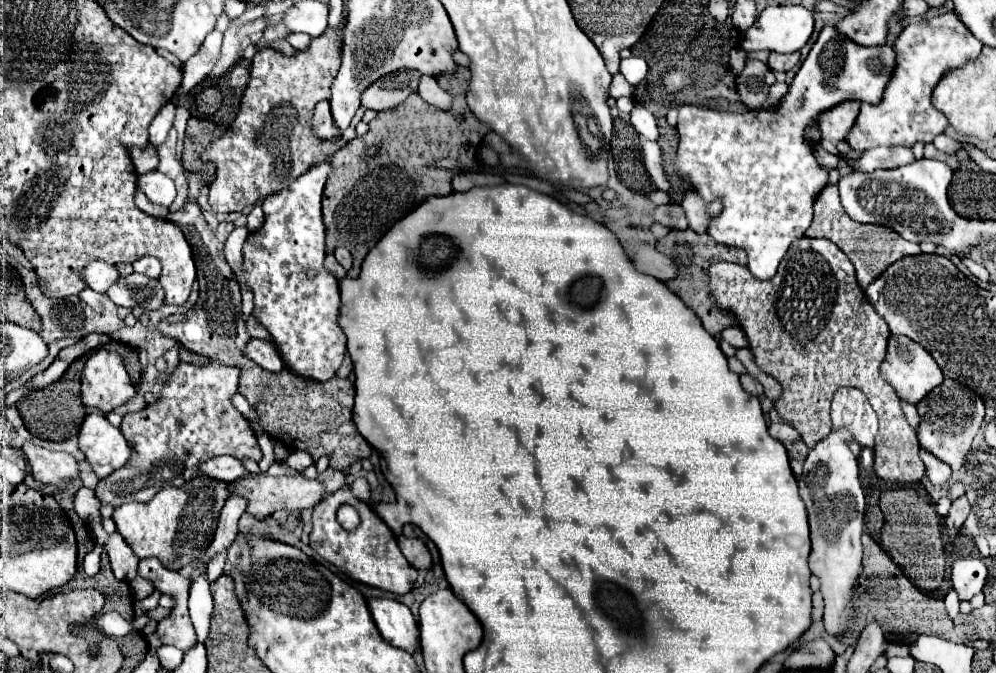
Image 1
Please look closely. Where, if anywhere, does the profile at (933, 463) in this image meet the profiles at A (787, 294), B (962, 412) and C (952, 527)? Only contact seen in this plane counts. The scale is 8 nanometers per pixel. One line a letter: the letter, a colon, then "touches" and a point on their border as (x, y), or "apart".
A: touches (921, 460)
B: touches (938, 458)
C: apart

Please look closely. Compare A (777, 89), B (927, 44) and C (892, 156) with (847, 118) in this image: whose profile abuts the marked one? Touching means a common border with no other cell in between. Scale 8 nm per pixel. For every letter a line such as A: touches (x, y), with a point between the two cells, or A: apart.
A: apart
B: touches (854, 122)
C: apart

